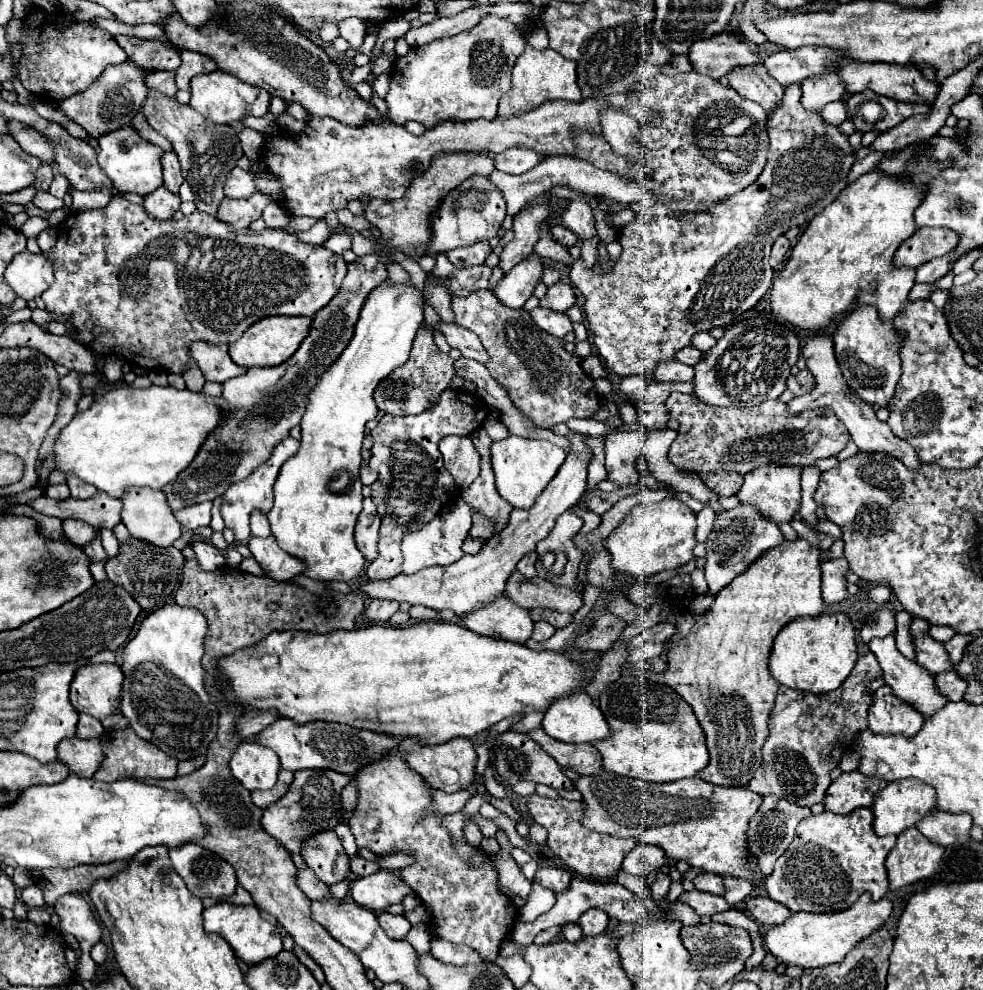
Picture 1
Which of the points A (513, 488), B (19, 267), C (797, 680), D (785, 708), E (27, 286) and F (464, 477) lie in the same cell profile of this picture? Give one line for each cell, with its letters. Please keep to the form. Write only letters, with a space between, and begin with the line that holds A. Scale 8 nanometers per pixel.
A
B E
C
D
F

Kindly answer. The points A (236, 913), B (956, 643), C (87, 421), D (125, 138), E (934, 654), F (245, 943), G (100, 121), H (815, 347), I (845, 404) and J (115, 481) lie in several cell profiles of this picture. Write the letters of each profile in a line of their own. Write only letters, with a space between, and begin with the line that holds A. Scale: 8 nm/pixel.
A F
B
C J
D
E
G
H I

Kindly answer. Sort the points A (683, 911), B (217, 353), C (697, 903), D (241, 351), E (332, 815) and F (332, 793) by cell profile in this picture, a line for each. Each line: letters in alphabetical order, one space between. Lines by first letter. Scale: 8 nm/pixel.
A
B
C
D
E F

